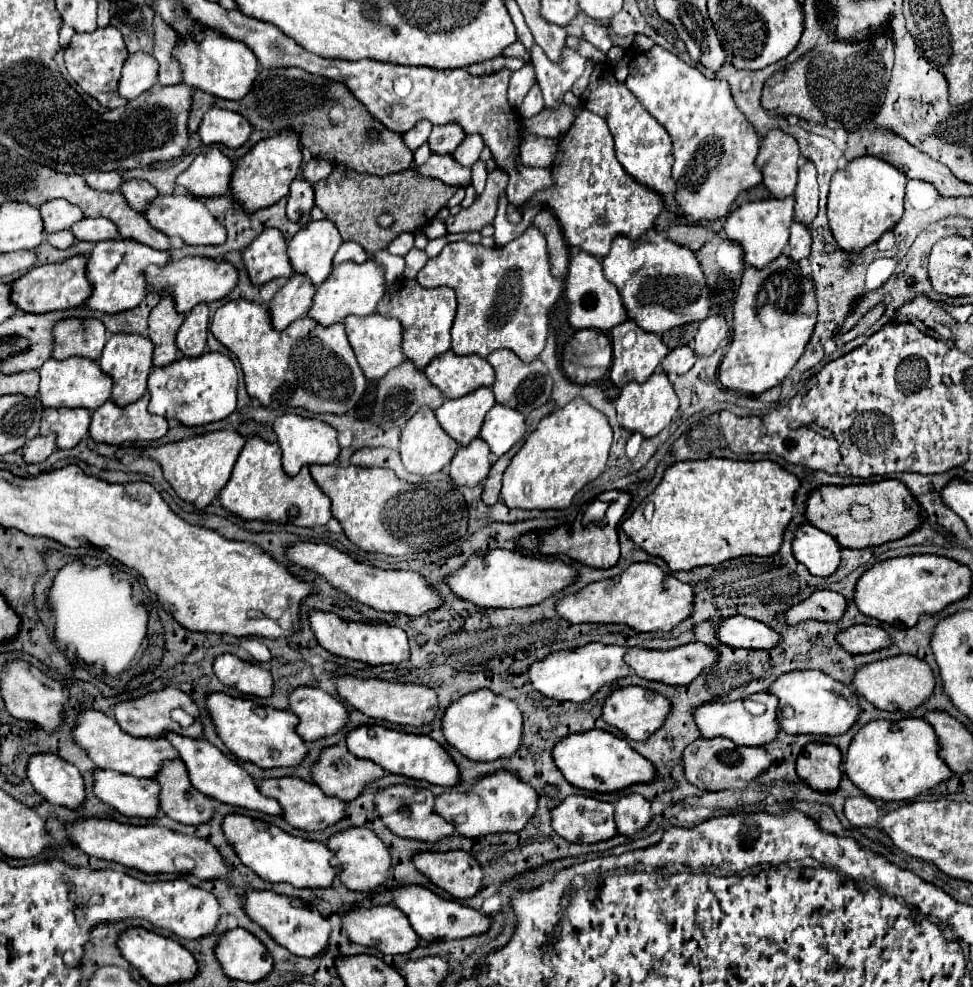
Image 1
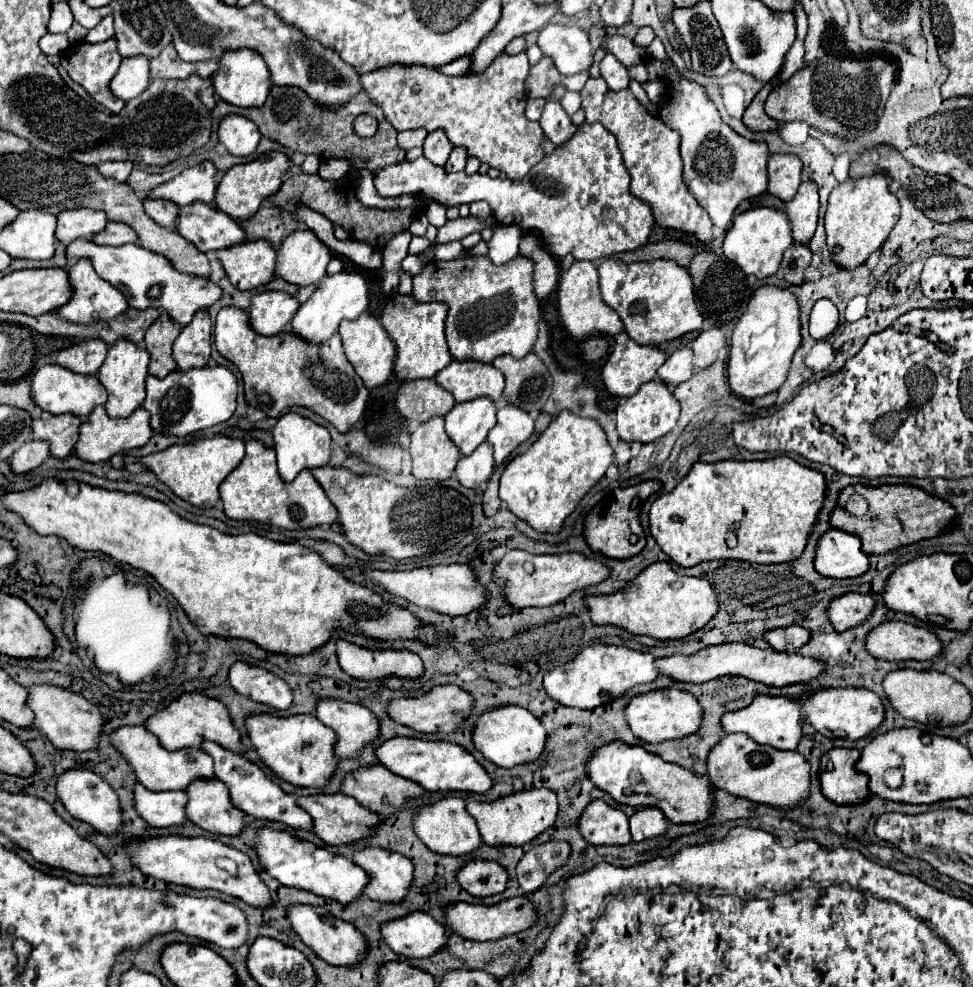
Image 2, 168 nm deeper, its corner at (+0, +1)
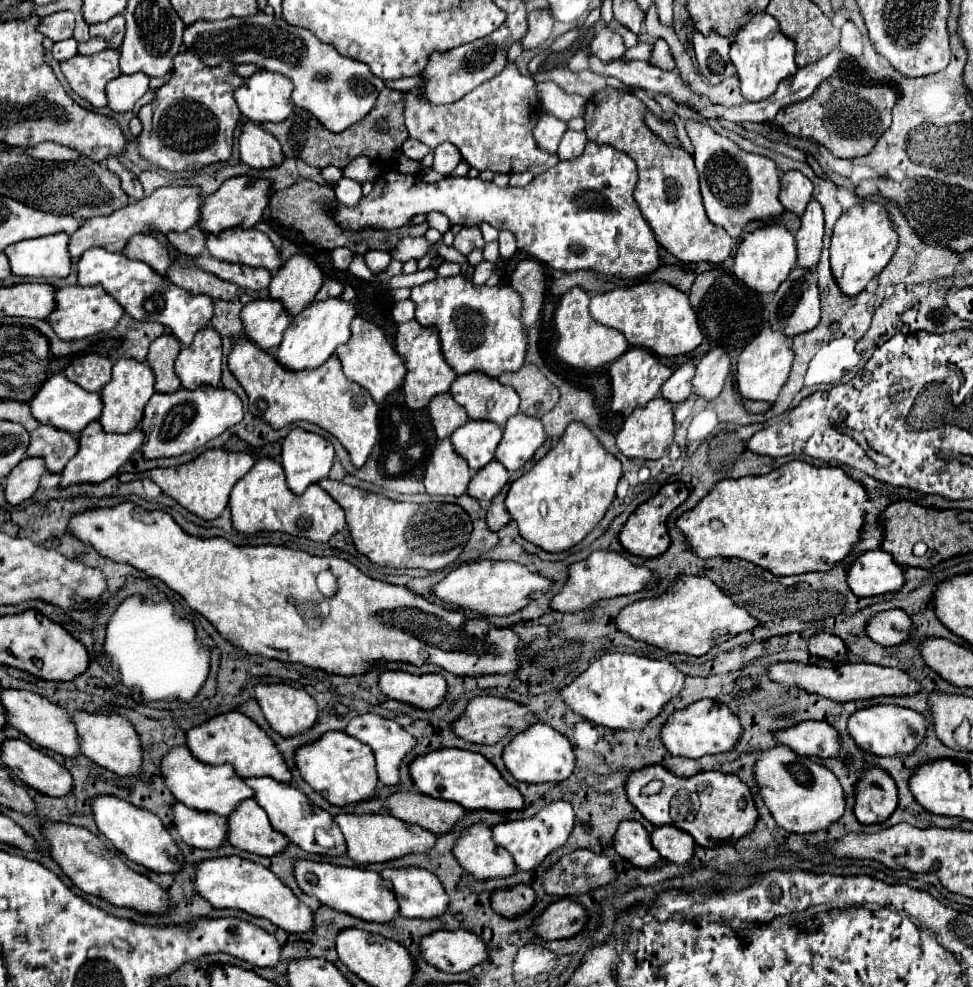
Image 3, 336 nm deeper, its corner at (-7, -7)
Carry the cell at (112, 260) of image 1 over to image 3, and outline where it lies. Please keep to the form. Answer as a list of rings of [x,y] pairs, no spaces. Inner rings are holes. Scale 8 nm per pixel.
[[[75,285],[75,287],[63,287],[63,289],[55,291],[55,307],[47,315],[45,321],[59,335],[59,339],[77,341],[77,339],[91,337],[95,333],[109,331],[111,327],[115,327],[115,323],[121,319],[121,315],[123,315],[123,307],[111,295],[107,295],[101,287]]]

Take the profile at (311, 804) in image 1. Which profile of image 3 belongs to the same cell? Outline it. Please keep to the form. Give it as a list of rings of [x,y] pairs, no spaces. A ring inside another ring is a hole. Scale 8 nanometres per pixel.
[[[339,815],[339,817],[335,817],[335,821],[345,835],[347,855],[357,865],[385,863],[385,861],[401,859],[411,853],[429,853],[437,841],[437,835],[433,835],[431,831],[427,831],[419,825],[405,823],[391,815]]]

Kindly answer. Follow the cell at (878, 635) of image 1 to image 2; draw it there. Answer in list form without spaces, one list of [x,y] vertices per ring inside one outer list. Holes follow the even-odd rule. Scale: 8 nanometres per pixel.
[[[904,621],[880,623],[866,635],[866,651],[872,657],[884,661],[926,661],[938,655],[940,649],[942,645],[932,631],[914,627]]]

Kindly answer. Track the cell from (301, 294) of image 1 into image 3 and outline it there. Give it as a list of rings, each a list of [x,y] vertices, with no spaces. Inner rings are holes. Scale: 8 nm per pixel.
[[[253,299],[241,309],[243,335],[259,345],[259,349],[271,353],[279,347],[285,329],[291,325],[293,317],[281,309],[275,299]]]

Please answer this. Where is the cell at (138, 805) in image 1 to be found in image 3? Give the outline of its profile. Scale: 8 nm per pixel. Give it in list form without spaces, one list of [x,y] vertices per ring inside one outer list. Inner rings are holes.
[[[183,803],[173,805],[173,827],[181,835],[181,839],[191,847],[219,849],[229,843],[225,817],[193,811]]]

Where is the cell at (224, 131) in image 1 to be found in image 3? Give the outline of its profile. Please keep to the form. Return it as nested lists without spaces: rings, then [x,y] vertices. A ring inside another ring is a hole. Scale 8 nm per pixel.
[[[245,123],[239,137],[241,161],[251,169],[271,169],[283,163],[279,141],[255,123]]]

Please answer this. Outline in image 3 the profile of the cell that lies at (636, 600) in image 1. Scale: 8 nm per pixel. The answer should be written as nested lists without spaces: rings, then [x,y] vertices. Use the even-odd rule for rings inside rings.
[[[685,575],[679,579],[681,585],[675,589],[671,587],[665,595],[627,605],[617,617],[617,627],[623,633],[629,633],[633,639],[651,643],[659,649],[699,657],[709,653],[711,647],[759,625],[759,621],[751,617],[745,607],[727,597],[711,579]]]

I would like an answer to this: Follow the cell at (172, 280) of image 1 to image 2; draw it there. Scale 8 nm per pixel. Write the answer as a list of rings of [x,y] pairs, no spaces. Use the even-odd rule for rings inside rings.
[[[76,239],[66,247],[66,255],[68,255],[68,259],[80,259],[80,257],[92,259],[94,269],[102,279],[106,279],[108,283],[112,283],[114,287],[124,291],[124,295],[128,293],[130,307],[164,309],[164,311],[168,311],[170,319],[174,319],[182,327],[186,323],[190,323],[190,319],[194,317],[196,311],[208,309],[222,295],[220,285],[212,283],[210,279],[180,273],[166,257],[152,253],[140,245],[134,245],[134,243],[122,245],[122,247],[100,247],[88,239]]]

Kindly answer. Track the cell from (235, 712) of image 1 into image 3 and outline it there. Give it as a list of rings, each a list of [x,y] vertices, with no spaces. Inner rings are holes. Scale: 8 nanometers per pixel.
[[[329,731],[317,743],[303,745],[297,755],[295,763],[299,767],[301,777],[329,803],[337,807],[357,805],[369,801],[377,795],[377,771],[375,771],[375,757],[373,749],[359,739],[347,735],[345,731]]]

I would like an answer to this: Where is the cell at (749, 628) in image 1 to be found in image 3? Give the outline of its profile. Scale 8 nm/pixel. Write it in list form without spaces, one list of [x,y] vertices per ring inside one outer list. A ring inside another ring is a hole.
[[[823,631],[809,639],[809,651],[819,659],[829,659],[835,663],[845,663],[847,659],[847,645],[843,643],[843,639]]]

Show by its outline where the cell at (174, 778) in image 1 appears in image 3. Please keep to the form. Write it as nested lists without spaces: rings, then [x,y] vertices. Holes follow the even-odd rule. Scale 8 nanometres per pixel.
[[[247,799],[229,817],[229,843],[261,857],[275,857],[291,841],[271,827],[267,813],[253,799]]]

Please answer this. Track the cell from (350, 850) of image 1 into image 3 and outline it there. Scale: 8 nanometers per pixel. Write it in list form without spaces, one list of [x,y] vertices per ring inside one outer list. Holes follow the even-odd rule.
[[[385,869],[381,875],[393,883],[403,917],[435,919],[441,917],[451,903],[441,881],[427,869]]]

